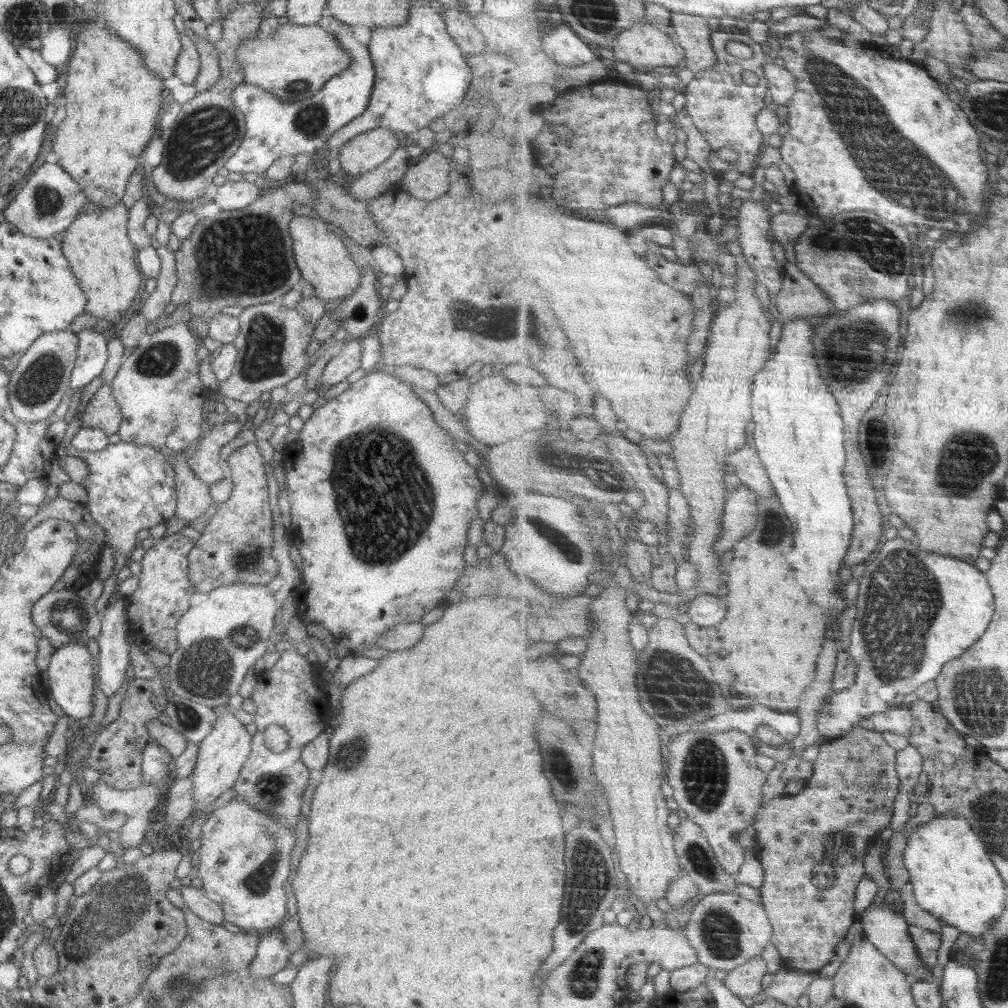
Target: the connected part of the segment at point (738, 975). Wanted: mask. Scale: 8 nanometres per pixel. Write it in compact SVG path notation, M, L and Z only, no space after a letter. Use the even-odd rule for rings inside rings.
M760 955L733 970L724 981L740 997L756 998L765 990L762 980L766 972L770 972L770 967L763 955Z

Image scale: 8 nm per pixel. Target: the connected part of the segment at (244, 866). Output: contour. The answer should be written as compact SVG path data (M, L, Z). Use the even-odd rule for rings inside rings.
M233 799L210 813L208 820L202 825L202 845L197 850L199 855L198 878L202 881L203 892L224 911L224 918L247 932L259 935L279 927L288 917L286 906L286 891L284 883L288 882L290 874L290 852L296 846L294 834L278 824L268 813L258 812L250 808L248 803Z

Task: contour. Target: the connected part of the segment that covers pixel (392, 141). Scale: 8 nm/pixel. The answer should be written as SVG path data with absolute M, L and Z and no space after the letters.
M375 128L353 136L339 150L339 163L344 176L359 176L380 166L403 140L389 128Z

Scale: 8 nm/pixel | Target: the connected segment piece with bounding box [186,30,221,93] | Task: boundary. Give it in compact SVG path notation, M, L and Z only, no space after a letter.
M188 30L186 35L190 37L197 46L200 62L200 73L193 82L197 93L207 91L218 79L220 79L220 59L215 43L210 40L204 41L194 31Z

